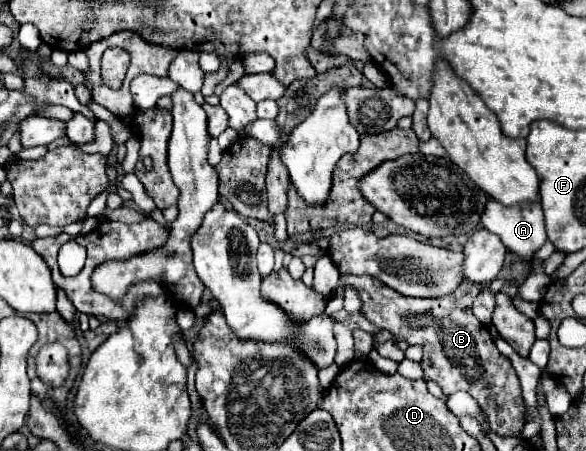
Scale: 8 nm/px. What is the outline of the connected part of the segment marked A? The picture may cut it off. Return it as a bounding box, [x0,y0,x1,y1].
[482,200,546,260]

